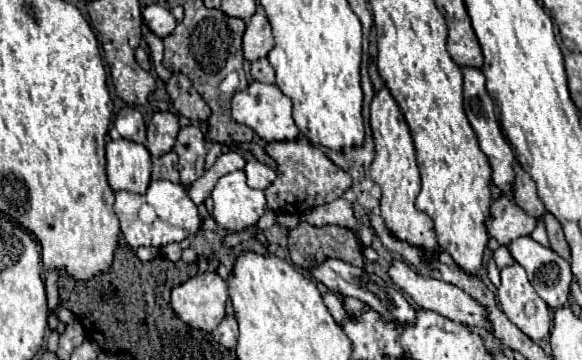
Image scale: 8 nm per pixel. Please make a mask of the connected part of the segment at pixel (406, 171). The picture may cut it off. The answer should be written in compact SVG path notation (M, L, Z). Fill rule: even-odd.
M386 87L374 95L374 101L370 105L370 127L376 147L376 155L370 165L370 177L382 189L380 217L384 219L384 225L398 241L420 247L422 251L442 251L440 245L436 243L432 219L424 211L416 209L416 197L420 193L420 173L416 167L414 143L408 125L404 121L404 115Z

